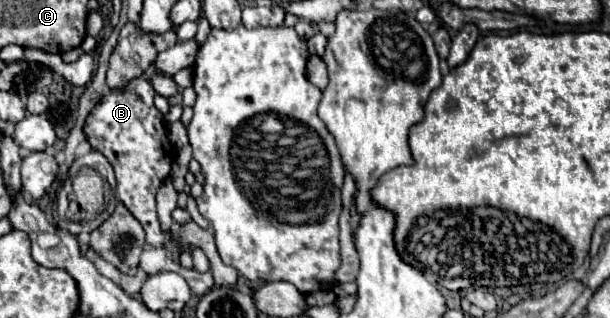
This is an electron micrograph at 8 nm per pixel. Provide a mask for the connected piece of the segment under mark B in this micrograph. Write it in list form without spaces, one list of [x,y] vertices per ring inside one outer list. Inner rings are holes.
[[[136,77],[124,89],[112,89],[90,113],[84,125],[86,141],[100,151],[114,167],[118,187],[116,197],[140,221],[146,231],[146,249],[162,247],[172,239],[170,231],[162,231],[156,215],[156,191],[170,177],[174,149],[168,141],[168,129],[154,107],[154,89],[146,77]]]

